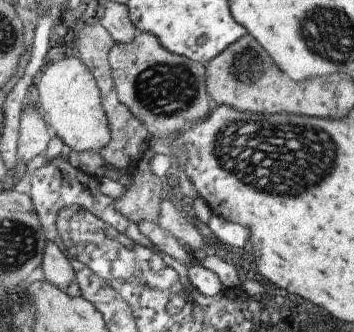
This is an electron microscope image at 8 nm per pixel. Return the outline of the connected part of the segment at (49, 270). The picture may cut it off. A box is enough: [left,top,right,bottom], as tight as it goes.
[43,241,77,288]

